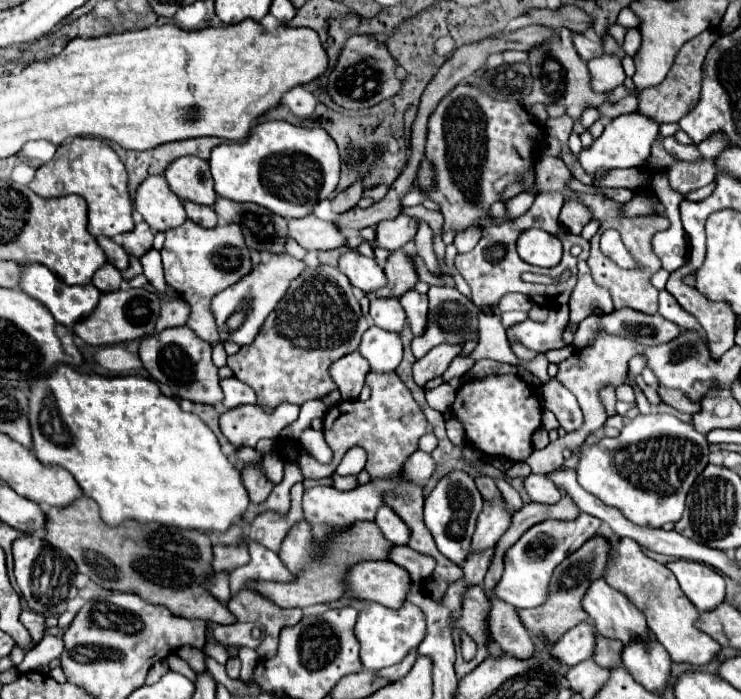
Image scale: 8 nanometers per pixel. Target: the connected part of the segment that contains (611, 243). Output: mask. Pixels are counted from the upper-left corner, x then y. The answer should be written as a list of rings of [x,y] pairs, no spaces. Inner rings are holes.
[[[605,230],[600,239],[600,247],[605,256],[609,256],[611,260],[615,260],[619,266],[623,268],[635,268],[633,258],[629,256],[629,252],[625,250],[621,237],[616,230]]]

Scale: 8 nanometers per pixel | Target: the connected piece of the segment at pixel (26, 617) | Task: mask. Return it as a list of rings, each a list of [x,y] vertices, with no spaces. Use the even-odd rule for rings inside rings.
[[[25,610],[25,612],[21,612],[21,622],[29,630],[33,642],[37,644],[43,638],[43,632],[45,632],[45,618],[41,614],[33,612],[33,610]]]

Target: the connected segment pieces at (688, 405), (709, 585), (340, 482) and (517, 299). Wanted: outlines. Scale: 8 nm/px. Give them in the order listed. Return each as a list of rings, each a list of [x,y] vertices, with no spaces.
[[[657,388],[661,400],[673,408],[677,408],[679,412],[685,412],[685,414],[695,414],[699,410],[699,404],[687,400],[687,396],[683,396],[683,392],[679,390],[669,390],[669,388]]]
[[[673,560],[667,564],[667,568],[677,576],[681,590],[697,606],[699,612],[711,612],[725,600],[725,580],[715,568],[701,562],[693,562],[693,560]]]
[[[333,474],[333,486],[337,490],[351,490],[357,486],[357,476],[339,476],[339,474]]]
[[[505,294],[497,304],[499,312],[509,312],[509,310],[525,310],[525,312],[529,312],[531,306],[533,304],[525,294]]]

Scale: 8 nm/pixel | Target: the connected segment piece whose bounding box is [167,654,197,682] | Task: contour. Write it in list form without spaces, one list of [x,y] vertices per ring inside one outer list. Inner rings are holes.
[[[175,654],[167,656],[167,662],[169,662],[169,668],[171,668],[171,670],[175,670],[175,672],[179,672],[179,674],[185,674],[191,682],[197,680],[197,672],[193,672],[193,670],[191,670],[181,658],[177,658]]]

